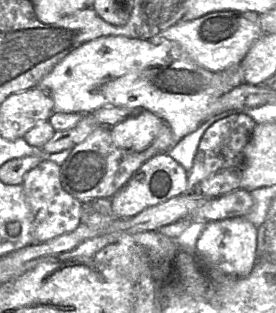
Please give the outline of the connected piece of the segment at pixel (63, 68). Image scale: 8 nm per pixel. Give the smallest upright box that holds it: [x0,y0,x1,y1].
[38,36,224,145]

